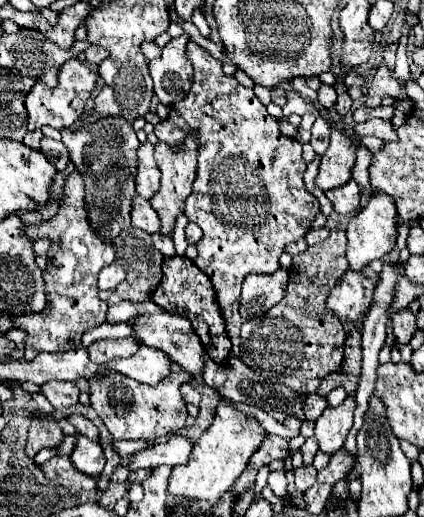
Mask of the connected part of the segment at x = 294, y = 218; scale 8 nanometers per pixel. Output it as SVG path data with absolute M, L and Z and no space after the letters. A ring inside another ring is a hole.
M187 45L187 59L193 63L193 87L183 103L171 107L169 117L155 125L155 135L159 141L177 145L191 129L199 129L199 165L197 179L193 183L193 193L185 201L185 215L189 221L203 229L203 239L197 241L195 265L209 277L221 317L225 319L225 331L231 339L229 357L241 357L239 349L239 329L243 319L239 315L241 283L249 273L275 273L279 269L279 255L285 245L299 241L311 229L315 215L319 213L319 201L307 191L303 175L307 163L301 157L301 143L285 137L279 131L279 121L271 117L265 105L255 97L253 89L239 85L233 77L221 71L221 61L213 59L201 45Z

